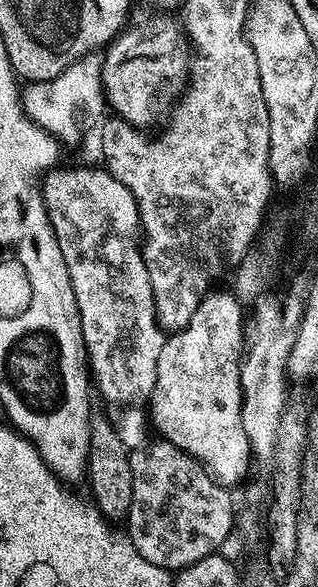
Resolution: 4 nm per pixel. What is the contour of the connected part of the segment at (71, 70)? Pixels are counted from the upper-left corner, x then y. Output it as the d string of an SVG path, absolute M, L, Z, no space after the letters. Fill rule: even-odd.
M94 52L73 62L62 74L49 82L30 82L23 90L23 109L36 126L53 135L58 143L73 146L81 138L84 122L102 121L101 113L107 110L105 92L101 83L103 58Z

